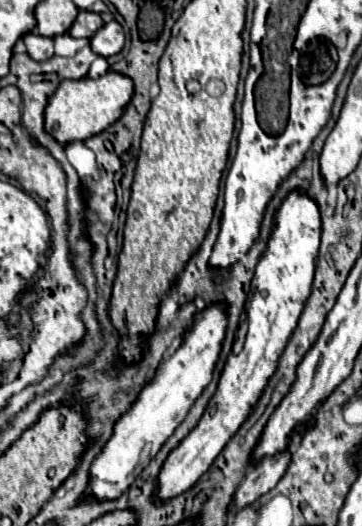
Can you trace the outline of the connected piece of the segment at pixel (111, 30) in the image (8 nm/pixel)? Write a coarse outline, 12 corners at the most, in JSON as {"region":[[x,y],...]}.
{"region":[[105,23],[93,37],[97,55],[117,55],[125,45],[123,27]]}

